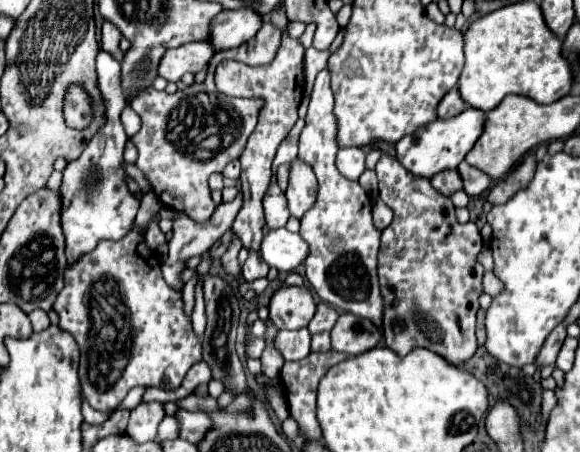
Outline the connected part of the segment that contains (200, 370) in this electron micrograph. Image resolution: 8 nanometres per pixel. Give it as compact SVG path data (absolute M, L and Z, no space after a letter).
M205 361L195 363L195 365L189 369L189 373L185 375L183 383L181 383L177 389L173 389L173 395L187 397L195 387L199 387L199 385L203 385L203 383L209 383L209 381L211 381L211 369L209 369L209 365L207 365Z

